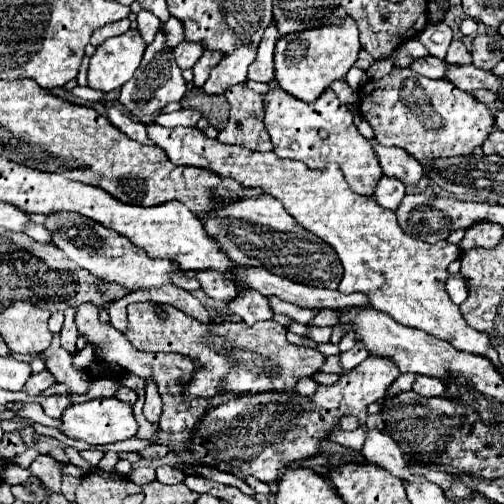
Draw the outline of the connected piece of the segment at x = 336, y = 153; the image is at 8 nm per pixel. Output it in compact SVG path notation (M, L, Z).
M269 83L269 91L263 93L263 123L273 143L273 153L287 159L303 161L309 169L325 169L327 163L337 163L351 187L359 195L373 195L377 179L383 175L371 143L357 131L353 115L347 105L339 103L337 95L327 89L315 103L303 103L295 99L279 85Z

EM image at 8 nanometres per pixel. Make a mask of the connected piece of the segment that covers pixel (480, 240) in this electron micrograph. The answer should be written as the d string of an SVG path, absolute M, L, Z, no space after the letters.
M477 223L475 227L469 227L465 231L465 237L461 239L459 247L463 251L471 247L495 247L501 237L503 237L503 227L495 227L493 223Z

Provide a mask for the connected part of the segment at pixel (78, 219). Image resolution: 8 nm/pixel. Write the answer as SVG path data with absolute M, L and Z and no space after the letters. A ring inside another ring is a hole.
M55 213L55 215L47 217L45 227L53 235L53 243L59 249L63 249L71 261L75 261L79 267L87 269L95 277L115 283L127 291L173 285L173 275L177 275L177 277L185 275L179 269L179 265L171 263L169 259L151 259L149 255L143 253L141 247L135 247L125 235L119 235L117 231L111 231L83 215Z

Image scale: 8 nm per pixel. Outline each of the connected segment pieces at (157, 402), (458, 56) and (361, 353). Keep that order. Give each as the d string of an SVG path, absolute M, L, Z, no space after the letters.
M153 379L145 381L145 407L143 407L143 415L151 423L157 423L157 419L161 415L161 397L159 397L159 391L157 391Z
M457 39L457 41L451 41L445 61L455 63L455 65L467 65L467 63L471 63L471 53L465 49L463 41Z
M357 341L351 351L341 353L341 365L345 371L351 371L353 367L357 367L367 357L369 357L369 351L363 347L363 341Z

